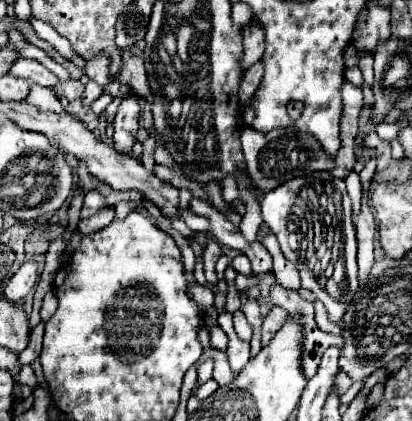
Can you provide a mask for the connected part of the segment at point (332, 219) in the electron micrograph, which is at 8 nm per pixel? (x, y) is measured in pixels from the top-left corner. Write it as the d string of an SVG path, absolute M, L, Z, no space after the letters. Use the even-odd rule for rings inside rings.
M311 173L307 177L291 179L277 189L269 191L261 199L261 217L267 227L277 235L283 255L299 269L301 285L317 295L319 301L325 303L329 311L329 319L339 323L343 319L349 301L357 293L357 239L355 239L355 225L351 219L351 199L345 191L345 181L333 177L331 173Z

